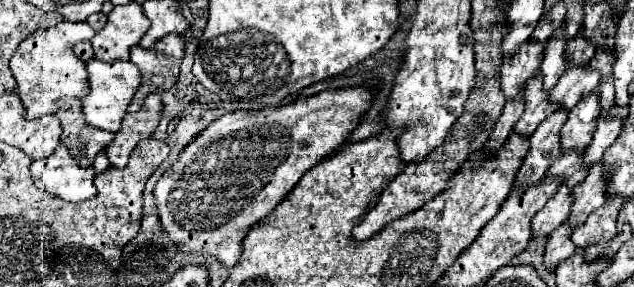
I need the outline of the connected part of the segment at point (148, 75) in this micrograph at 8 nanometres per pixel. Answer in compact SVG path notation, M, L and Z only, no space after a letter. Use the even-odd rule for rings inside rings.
M176 33L160 39L154 49L142 49L142 47L132 49L130 61L140 69L142 85L136 91L128 111L132 113L140 111L146 95L158 93L160 89L168 91L172 89L172 85L176 85L180 63L184 59L184 49L186 41L182 35Z

